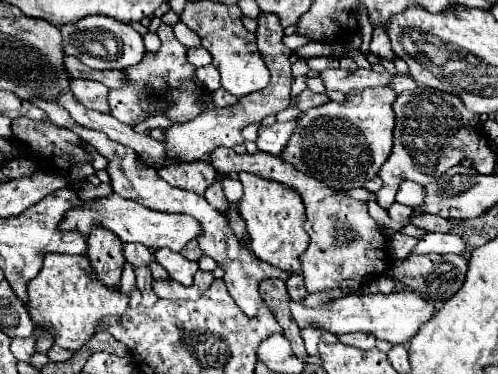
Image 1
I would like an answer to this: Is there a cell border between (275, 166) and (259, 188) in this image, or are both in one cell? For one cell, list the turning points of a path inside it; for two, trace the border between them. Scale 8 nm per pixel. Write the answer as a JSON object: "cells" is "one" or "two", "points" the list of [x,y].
{"cells":"two","points":[[239,173],[243,171],[249,172],[266,180],[279,182],[295,190],[300,195],[307,216],[304,228],[309,236],[309,246],[300,257]]}

